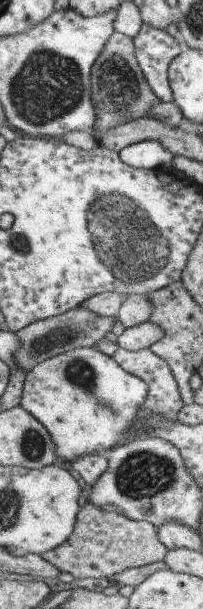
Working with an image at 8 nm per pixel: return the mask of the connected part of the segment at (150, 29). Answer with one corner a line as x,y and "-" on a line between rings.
143,22
138,35
133,38
137,60
162,102
174,102
174,92
169,80
169,67
186,48
183,39
172,37
168,31

